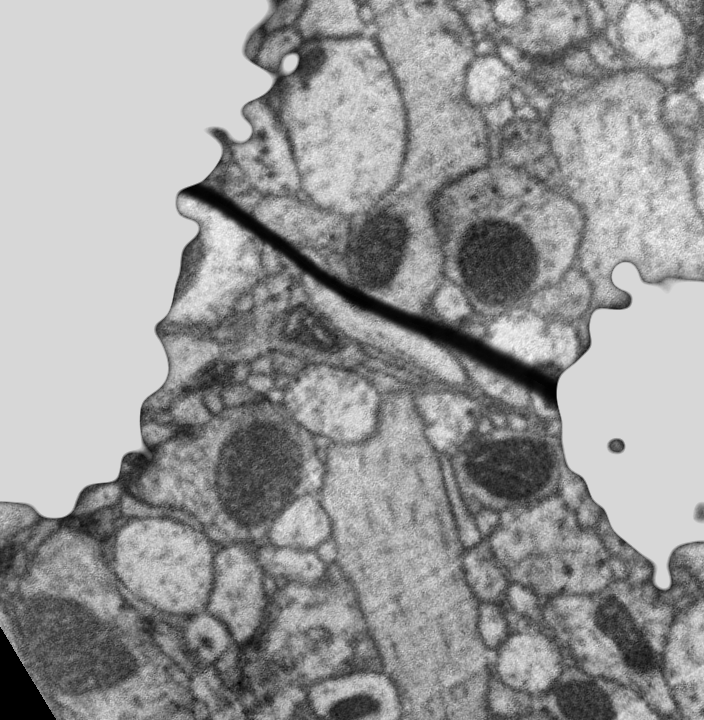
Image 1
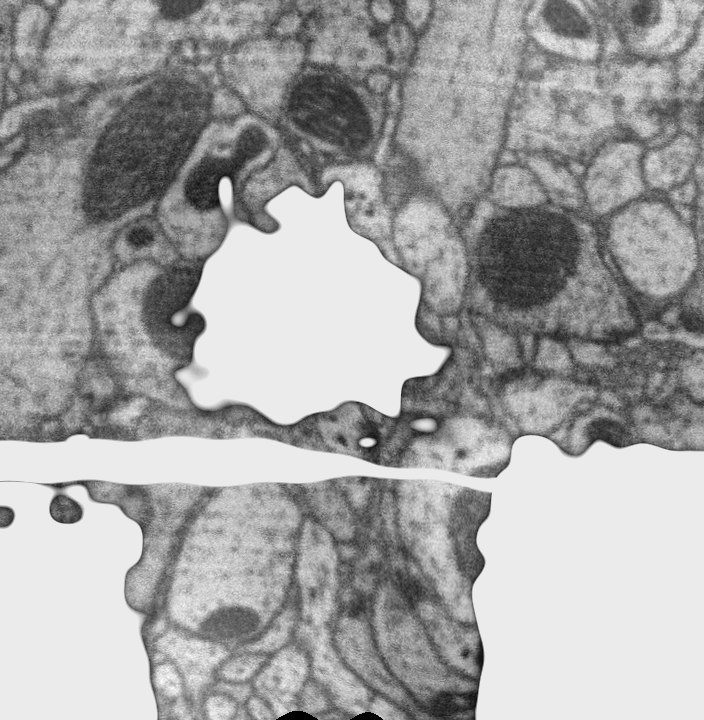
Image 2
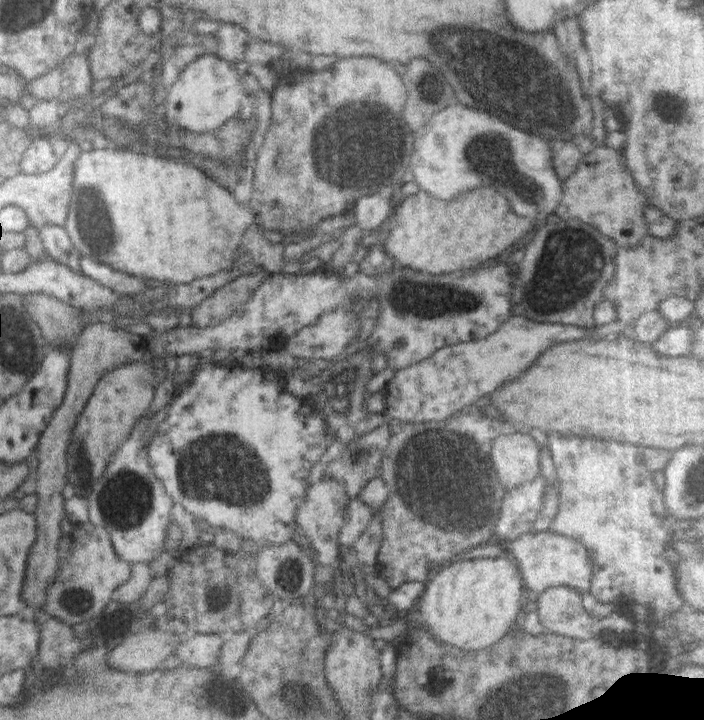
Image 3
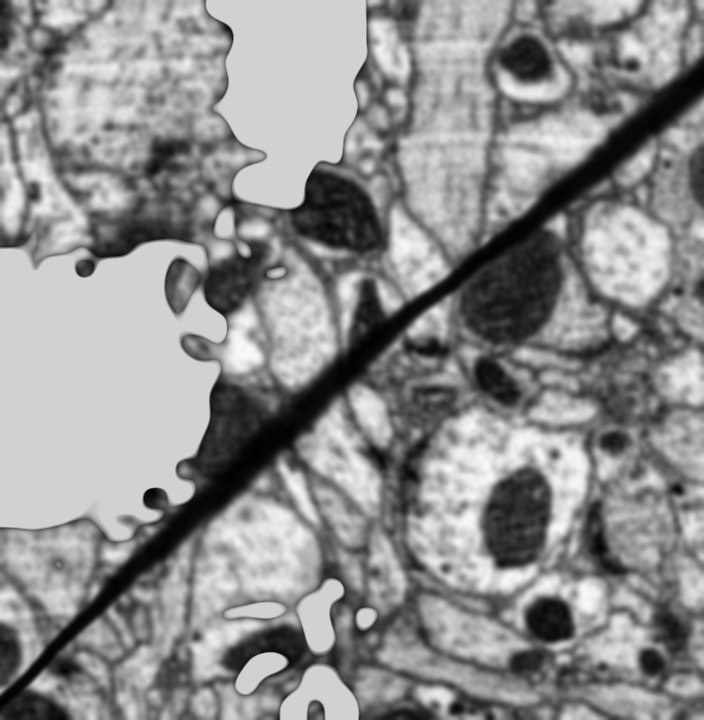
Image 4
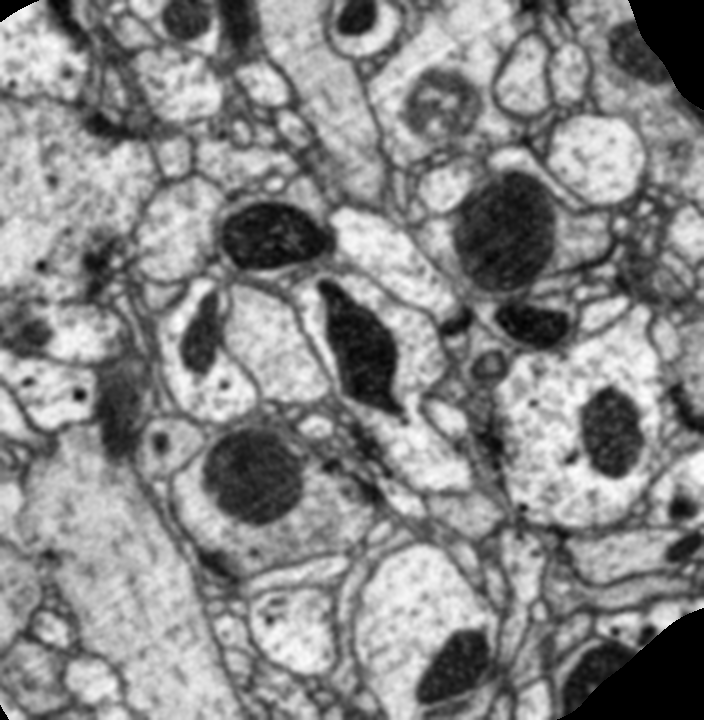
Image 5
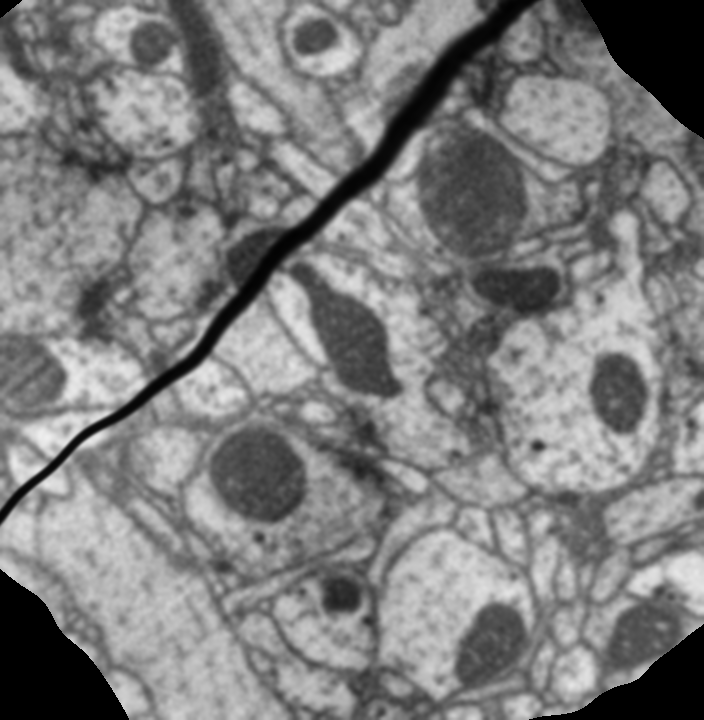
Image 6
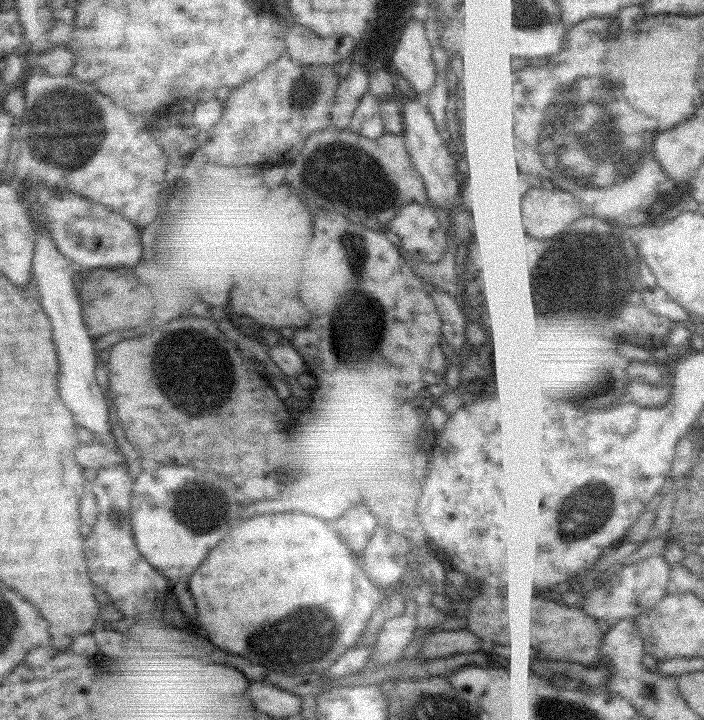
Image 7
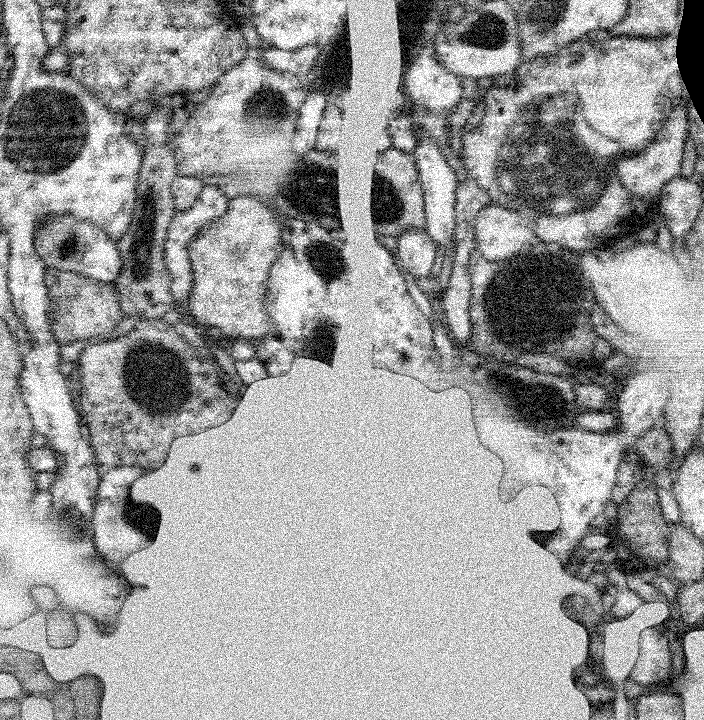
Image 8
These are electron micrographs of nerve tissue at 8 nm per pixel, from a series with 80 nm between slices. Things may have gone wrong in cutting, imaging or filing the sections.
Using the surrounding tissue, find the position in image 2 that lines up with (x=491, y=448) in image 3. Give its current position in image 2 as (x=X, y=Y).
(x=502, y=203)

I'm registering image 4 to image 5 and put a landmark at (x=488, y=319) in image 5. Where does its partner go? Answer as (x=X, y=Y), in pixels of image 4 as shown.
(x=463, y=355)

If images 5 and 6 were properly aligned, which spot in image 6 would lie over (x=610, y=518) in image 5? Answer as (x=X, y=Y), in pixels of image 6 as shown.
(x=624, y=480)

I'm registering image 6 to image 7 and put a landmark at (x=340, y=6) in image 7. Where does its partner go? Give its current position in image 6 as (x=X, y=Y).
(x=159, y=121)

